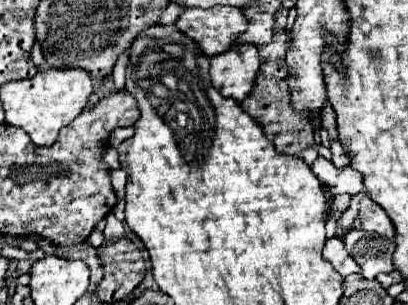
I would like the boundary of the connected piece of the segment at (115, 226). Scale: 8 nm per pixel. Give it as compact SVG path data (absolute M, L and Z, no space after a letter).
M111 211L107 217L105 217L105 239L117 239L119 235L123 237L123 223L121 221L117 221L117 217L115 217L115 213Z

